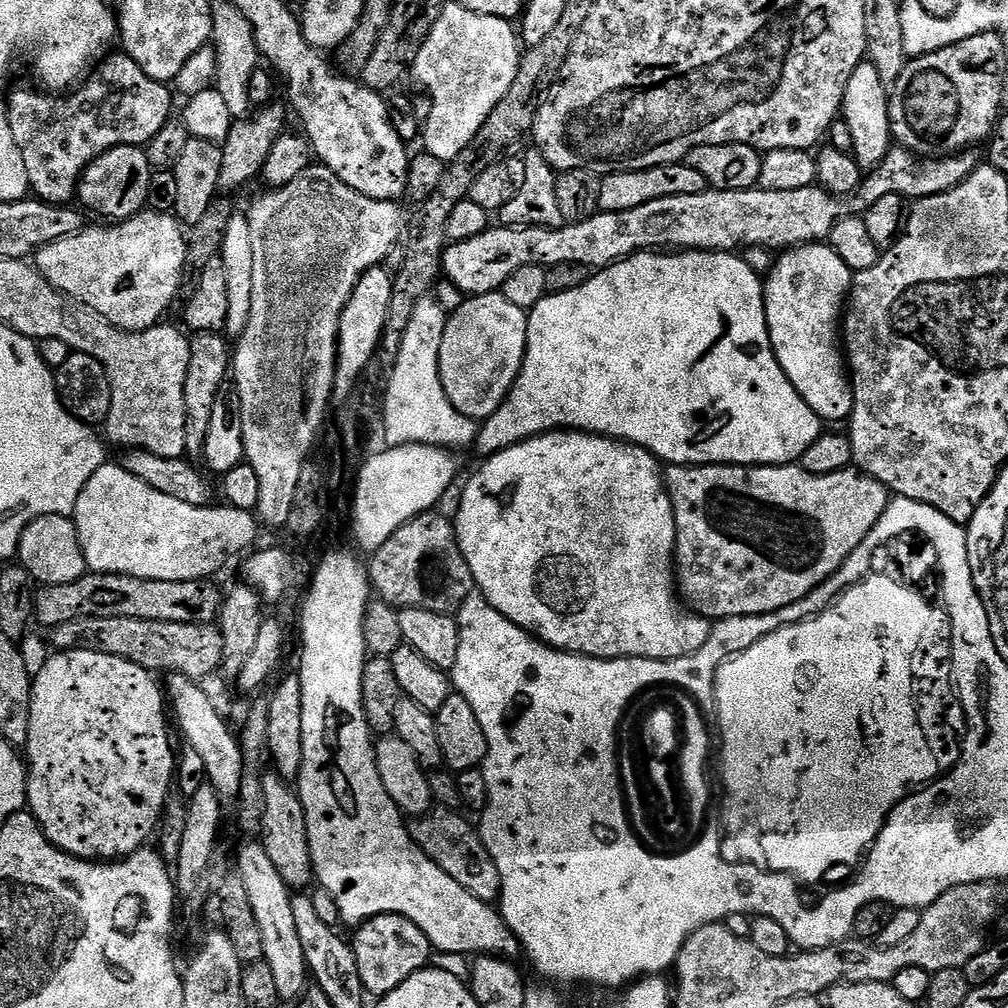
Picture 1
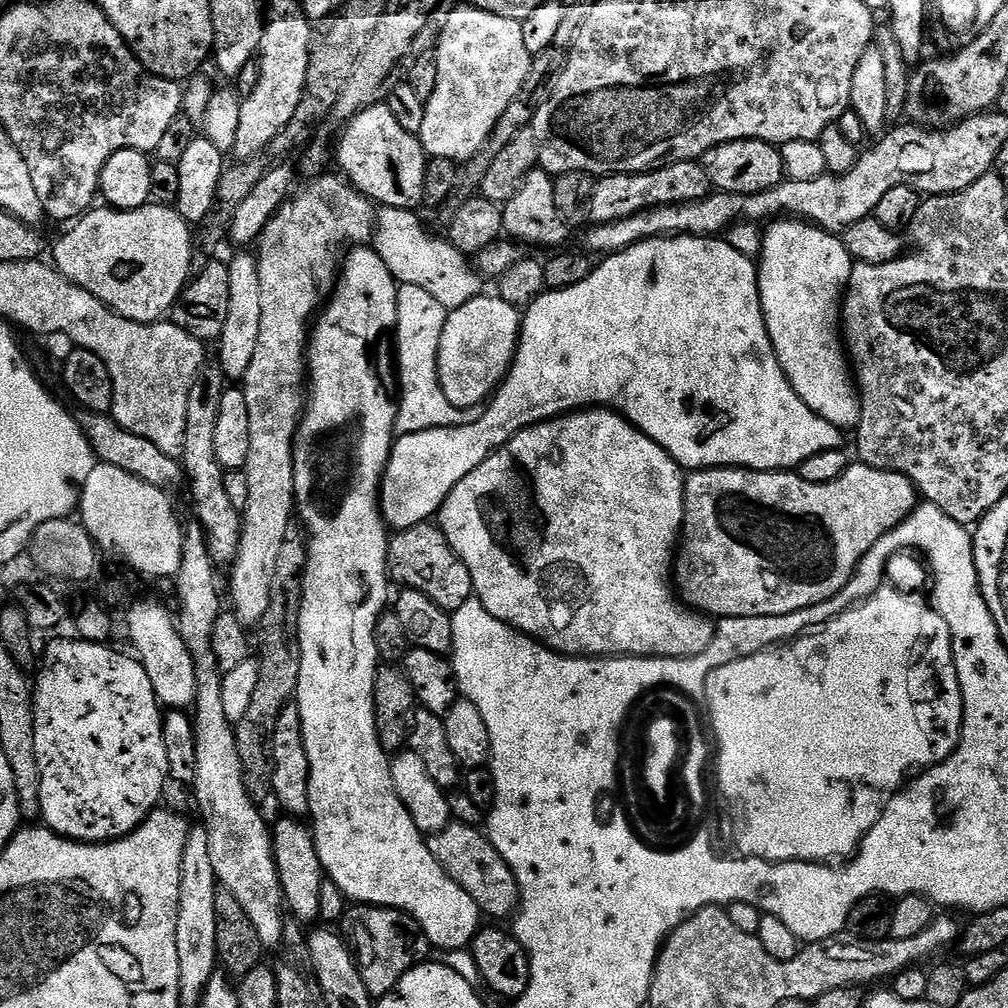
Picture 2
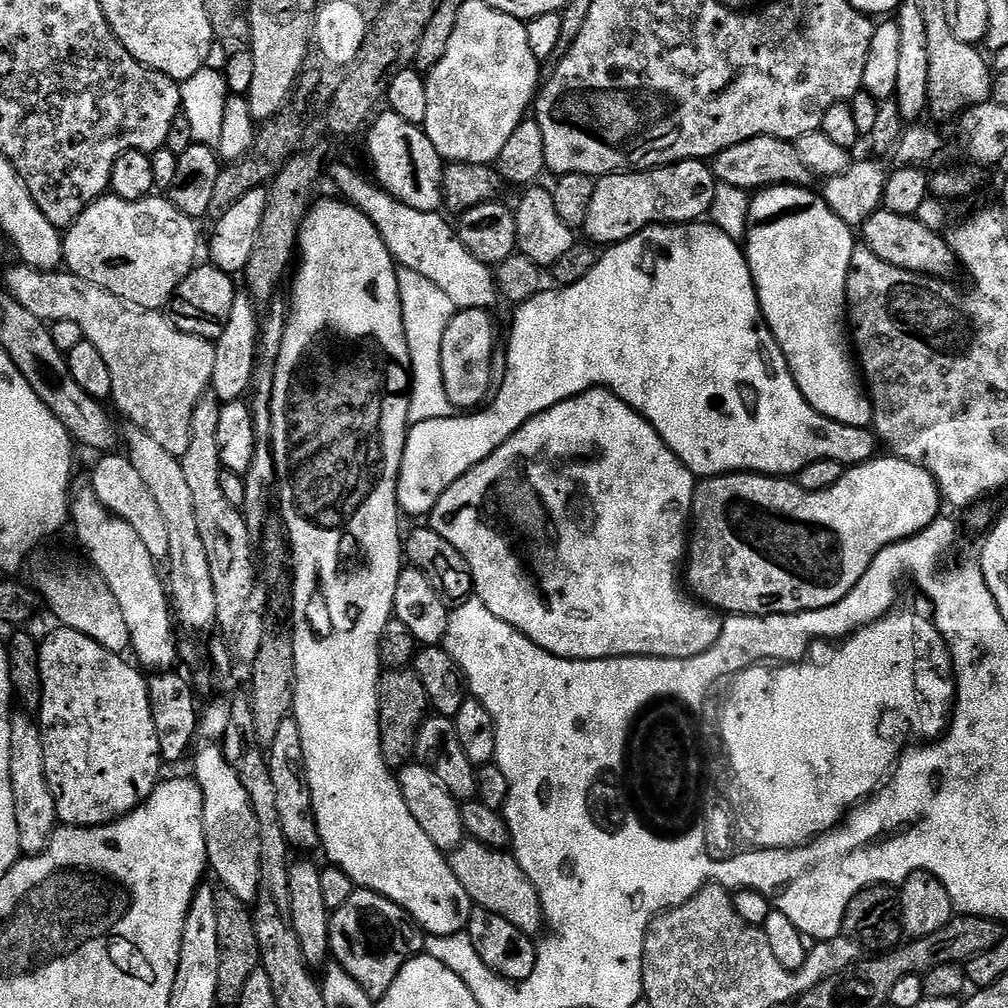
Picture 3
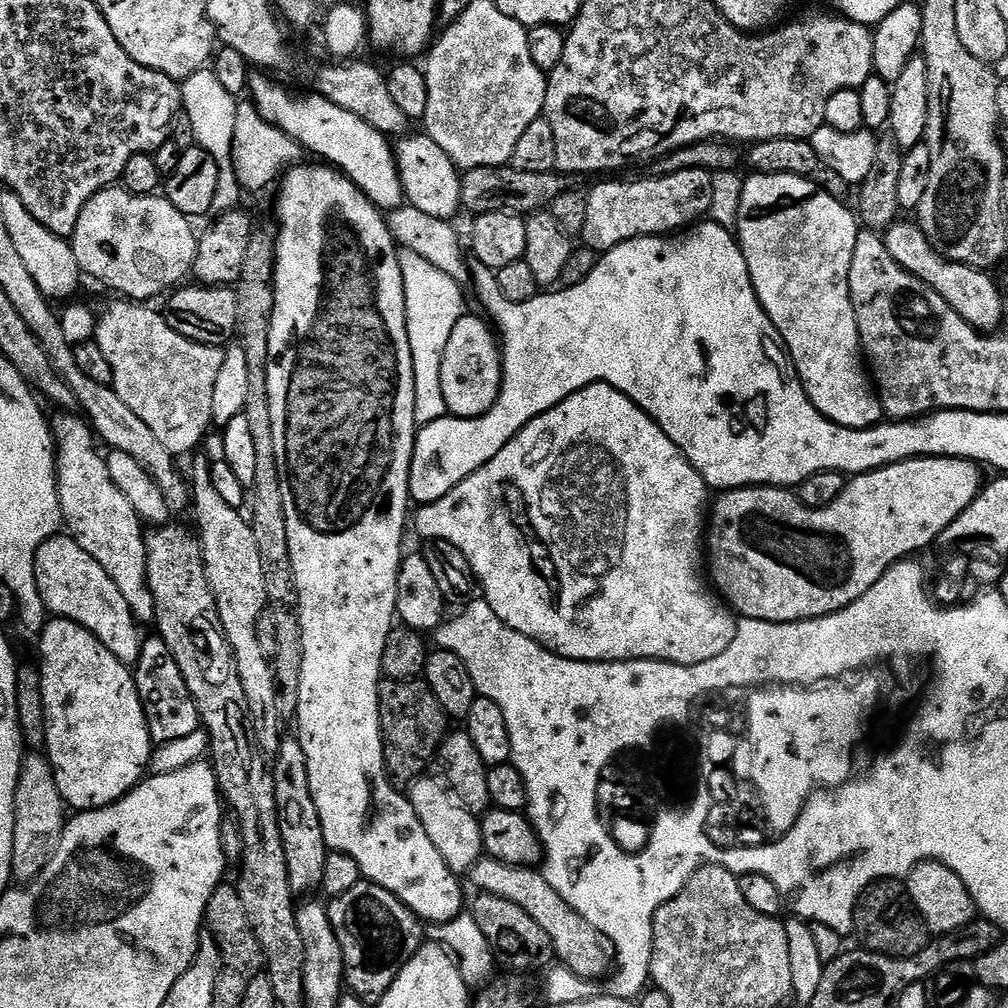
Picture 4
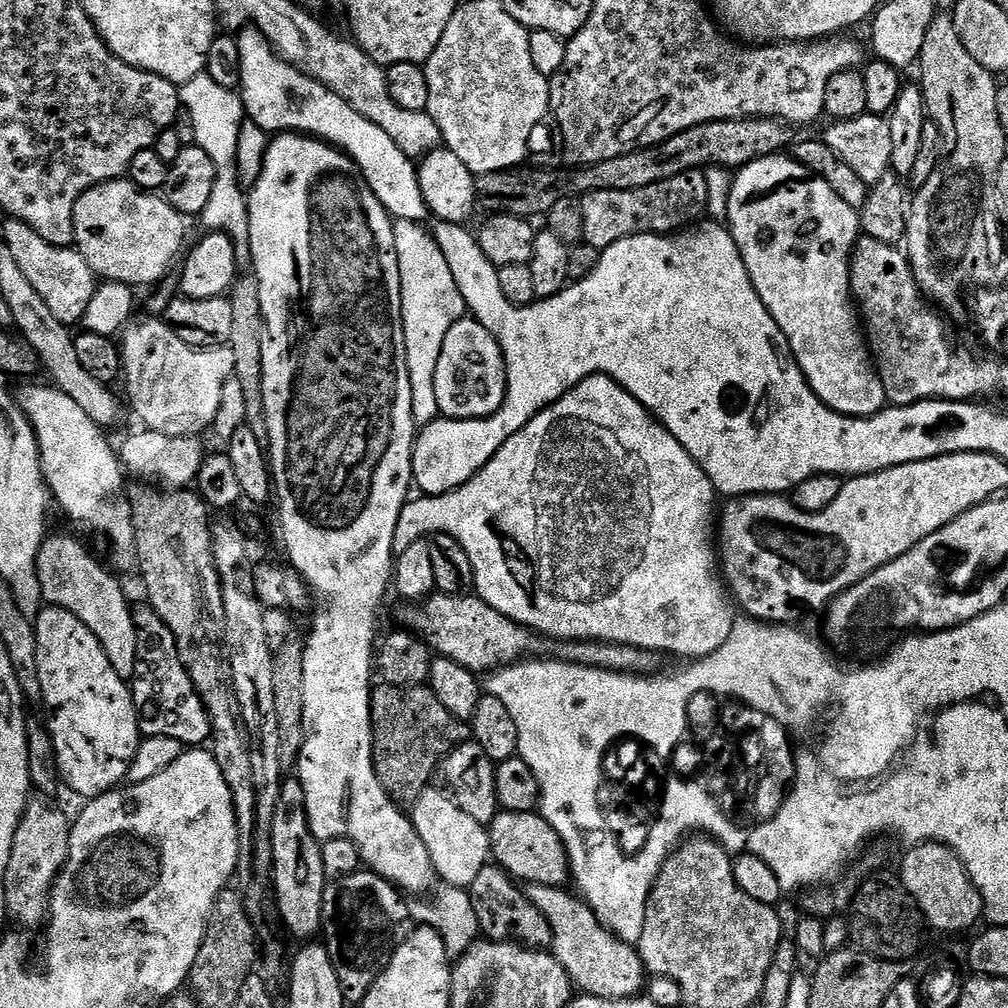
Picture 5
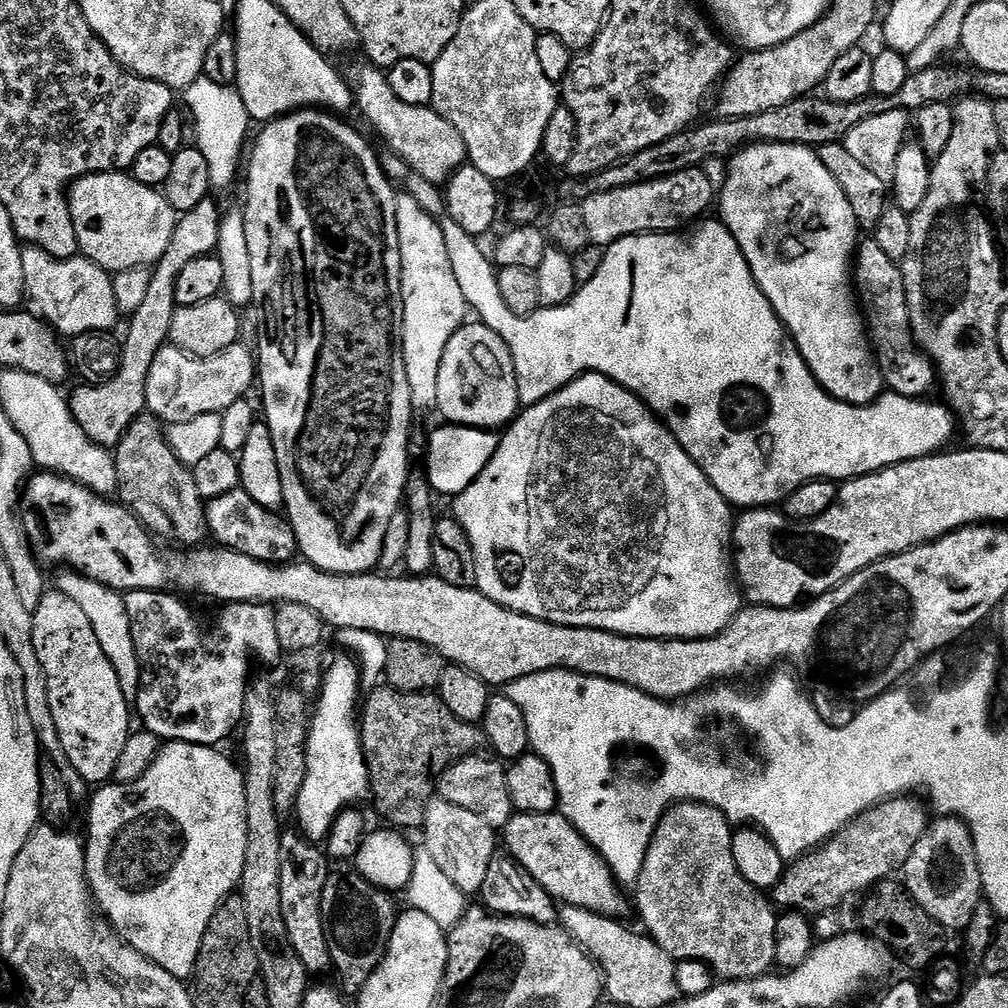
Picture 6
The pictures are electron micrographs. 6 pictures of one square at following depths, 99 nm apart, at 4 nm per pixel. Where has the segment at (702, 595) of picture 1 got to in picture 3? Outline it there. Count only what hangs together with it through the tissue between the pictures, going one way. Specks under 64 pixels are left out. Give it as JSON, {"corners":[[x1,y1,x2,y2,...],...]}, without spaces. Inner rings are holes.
{"corners":[[891,454,849,467,841,480,821,492,807,492,791,479,767,474,709,476,697,483,692,499,686,584,697,601,724,614,773,616,822,610,842,602,886,546,932,525,941,515,940,504,936,479,922,466]]}

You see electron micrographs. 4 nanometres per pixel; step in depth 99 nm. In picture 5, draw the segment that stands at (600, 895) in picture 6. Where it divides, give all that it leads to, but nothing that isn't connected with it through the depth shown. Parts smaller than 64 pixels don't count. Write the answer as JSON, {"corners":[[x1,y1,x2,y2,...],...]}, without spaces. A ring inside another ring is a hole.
{"corners":[[501,810,496,813,494,822,487,825,487,829,491,859,513,880,555,888,563,888,569,883,568,852,554,826,550,826,550,822,546,822,543,816,536,812]]}

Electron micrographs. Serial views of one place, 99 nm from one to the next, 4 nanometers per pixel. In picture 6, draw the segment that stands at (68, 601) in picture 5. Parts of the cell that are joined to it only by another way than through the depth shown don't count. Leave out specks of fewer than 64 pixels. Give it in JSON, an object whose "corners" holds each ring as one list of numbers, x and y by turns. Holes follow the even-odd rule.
{"corners":[[64,570,61,573,54,584,55,591,74,598,74,602,78,602,82,610,86,610,86,618,90,618,90,626,94,626,94,634,98,634,98,642,102,642,102,654,110,658,110,666,114,666,118,674,122,694,129,702,135,701,140,689,140,659,134,646,130,618,126,614,123,595,113,588,102,586,102,582,94,582,86,578,80,572]]}

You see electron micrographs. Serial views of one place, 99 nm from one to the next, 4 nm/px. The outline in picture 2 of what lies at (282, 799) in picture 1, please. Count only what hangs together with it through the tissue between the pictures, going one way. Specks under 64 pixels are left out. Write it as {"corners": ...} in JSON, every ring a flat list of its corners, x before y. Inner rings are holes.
{"corners":[[283,818,277,824,271,825,272,849,274,850,274,862,280,879,280,889,284,895,284,903,287,911,301,925,308,926,311,920,320,920,320,905,322,882,326,873,322,862,318,858,316,840,312,837,312,829,303,819]]}

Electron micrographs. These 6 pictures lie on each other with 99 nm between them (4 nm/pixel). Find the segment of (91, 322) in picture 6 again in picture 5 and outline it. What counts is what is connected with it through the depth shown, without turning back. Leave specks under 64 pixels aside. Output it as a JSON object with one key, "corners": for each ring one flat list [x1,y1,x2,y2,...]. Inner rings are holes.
{"corners":[[8,218,5,221,3,241,14,254,18,266,26,274,34,290,42,294,46,306,50,306,58,322,69,326,79,325,84,319,86,310,91,306,93,298,96,297,98,287,98,277,86,262,86,258,75,247,59,248,46,242,46,238,39,236,35,230,20,220]]}

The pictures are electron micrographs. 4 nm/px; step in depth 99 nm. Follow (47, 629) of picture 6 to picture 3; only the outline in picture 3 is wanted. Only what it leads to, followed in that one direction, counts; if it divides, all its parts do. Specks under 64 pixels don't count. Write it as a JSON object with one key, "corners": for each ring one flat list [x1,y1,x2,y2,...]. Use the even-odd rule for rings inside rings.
{"corners":[[53,627,39,646,44,693,38,723,46,754,46,778,54,794,59,823,73,828,112,824,134,811,162,780,162,761,150,710,148,680,135,663,127,664,121,653,106,650,94,642,94,638,73,628]]}

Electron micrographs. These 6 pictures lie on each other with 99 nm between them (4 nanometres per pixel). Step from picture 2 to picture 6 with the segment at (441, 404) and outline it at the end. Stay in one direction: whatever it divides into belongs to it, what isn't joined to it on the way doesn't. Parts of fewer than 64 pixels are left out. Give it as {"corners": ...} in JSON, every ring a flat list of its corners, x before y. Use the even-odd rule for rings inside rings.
{"corners":[[400,194,396,198,396,221,402,258,402,350,406,362,406,378,410,382,413,405,417,409,431,409,438,394,438,366,442,366,446,342,450,342,456,331,464,327,470,316,470,309,462,294,462,286,458,286,458,278,454,278,450,254,446,250,446,238,440,229,439,219,422,206,418,206,413,196]]}

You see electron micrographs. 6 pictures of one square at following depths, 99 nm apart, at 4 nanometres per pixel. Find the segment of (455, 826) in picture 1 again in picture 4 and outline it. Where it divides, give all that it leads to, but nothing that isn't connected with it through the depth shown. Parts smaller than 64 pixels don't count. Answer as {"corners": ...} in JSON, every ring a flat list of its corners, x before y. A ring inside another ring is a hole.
{"corners":[[481,858,466,876,472,879,476,890,498,894,498,898,506,898,506,902,514,902,514,906,524,910,546,932,546,938,550,938,555,959,575,976,596,982,600,975,603,977,609,971,610,964,604,961,605,945,601,937,570,905,562,902,554,886,546,882,543,871,532,866,513,866,501,860]]}

